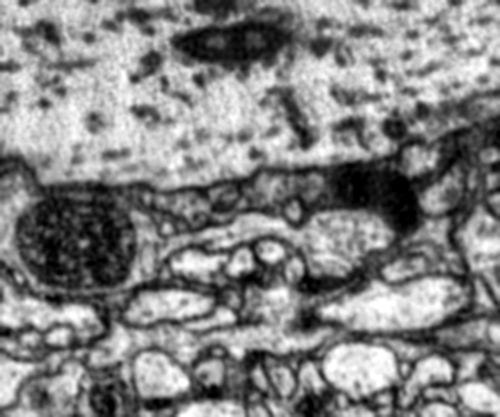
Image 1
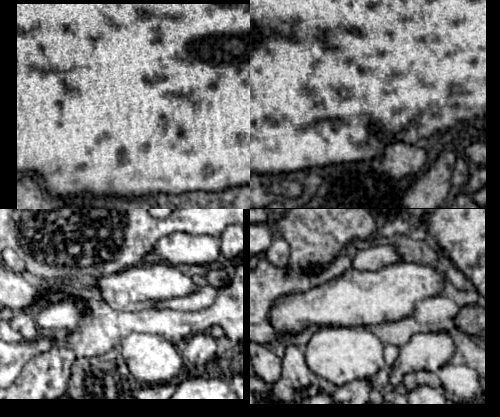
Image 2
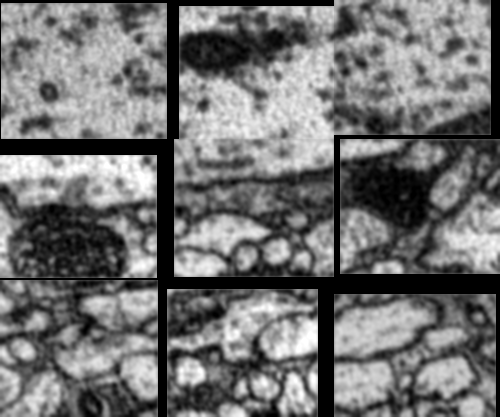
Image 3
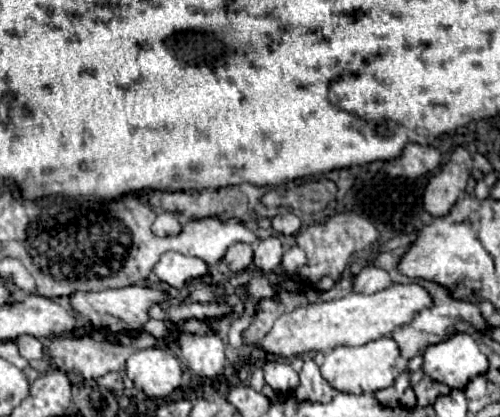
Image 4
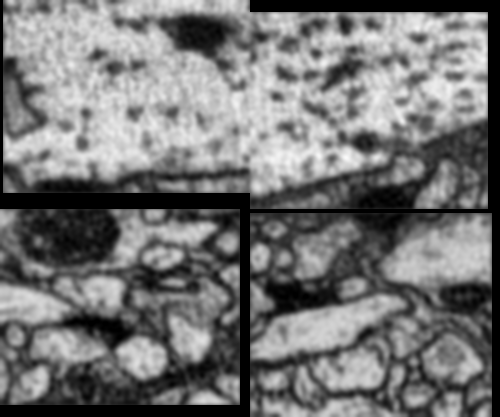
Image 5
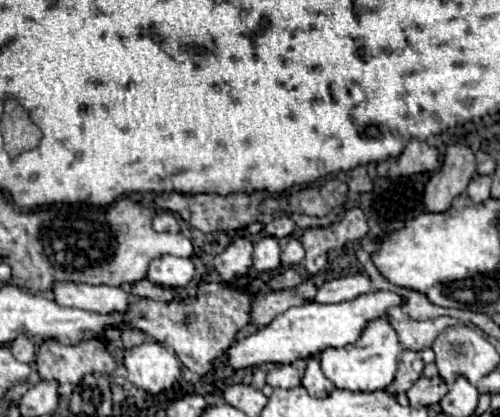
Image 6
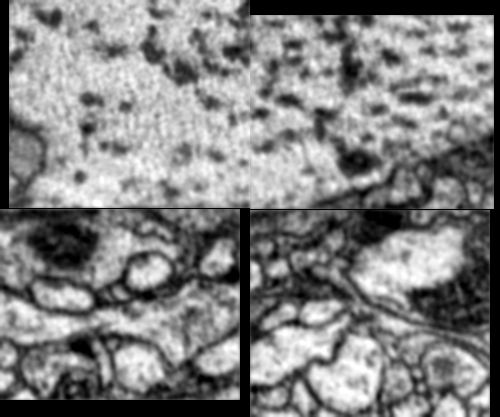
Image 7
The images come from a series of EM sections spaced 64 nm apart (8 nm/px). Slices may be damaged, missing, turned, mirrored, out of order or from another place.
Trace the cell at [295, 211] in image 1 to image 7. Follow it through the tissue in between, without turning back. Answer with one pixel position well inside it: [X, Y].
[263, 248]

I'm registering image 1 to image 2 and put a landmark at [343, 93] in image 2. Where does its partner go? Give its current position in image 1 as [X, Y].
[358, 94]

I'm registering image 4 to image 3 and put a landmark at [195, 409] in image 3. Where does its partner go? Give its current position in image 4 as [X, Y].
[211, 399]

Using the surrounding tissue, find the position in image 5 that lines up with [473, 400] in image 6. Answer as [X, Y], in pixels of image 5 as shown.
[464, 404]

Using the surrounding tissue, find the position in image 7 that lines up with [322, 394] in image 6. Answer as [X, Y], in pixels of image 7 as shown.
[308, 413]

